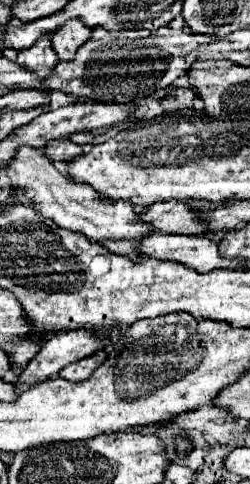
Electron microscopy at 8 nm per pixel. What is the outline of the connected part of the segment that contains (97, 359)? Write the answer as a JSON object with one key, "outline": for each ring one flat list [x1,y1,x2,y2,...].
{"outline":[[100,350,100,352,96,352,94,356,88,356,88,358,82,358,82,360,78,360,78,362,68,364,66,368,62,368,62,370,58,372,58,376,64,378,64,380,70,380,70,382,88,380,90,374,92,374,104,360,106,360,106,352]]}

